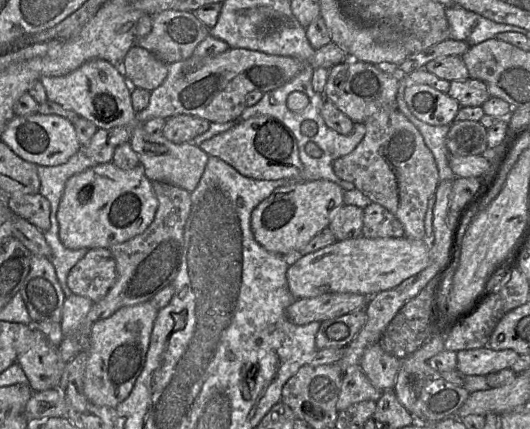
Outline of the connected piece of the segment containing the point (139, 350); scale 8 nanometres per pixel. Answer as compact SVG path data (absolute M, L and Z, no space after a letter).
M145 302L122 307L110 317L93 324L83 389L93 404L116 409L130 395L144 367L158 312L151 302Z

